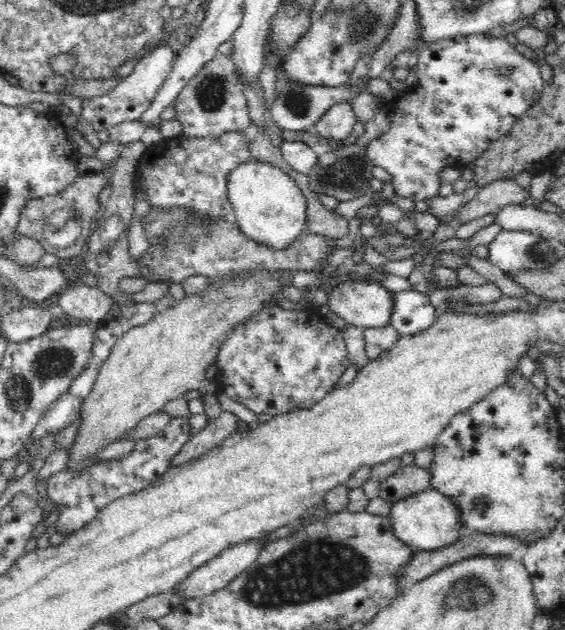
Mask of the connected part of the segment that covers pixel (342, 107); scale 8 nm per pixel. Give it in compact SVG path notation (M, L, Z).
M340 102L330 109L314 125L314 131L326 139L346 139L358 121L351 102Z

